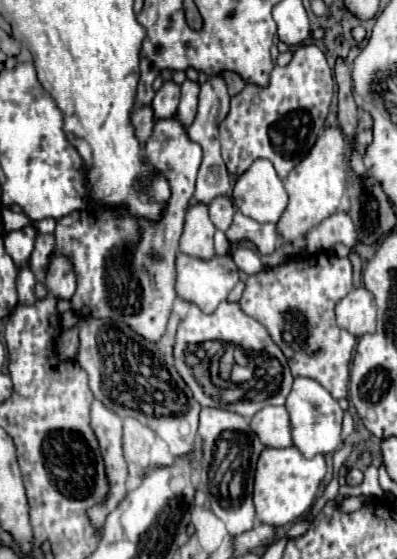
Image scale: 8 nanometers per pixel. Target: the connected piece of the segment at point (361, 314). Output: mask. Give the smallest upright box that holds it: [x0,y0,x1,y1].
[336,286,376,338]

